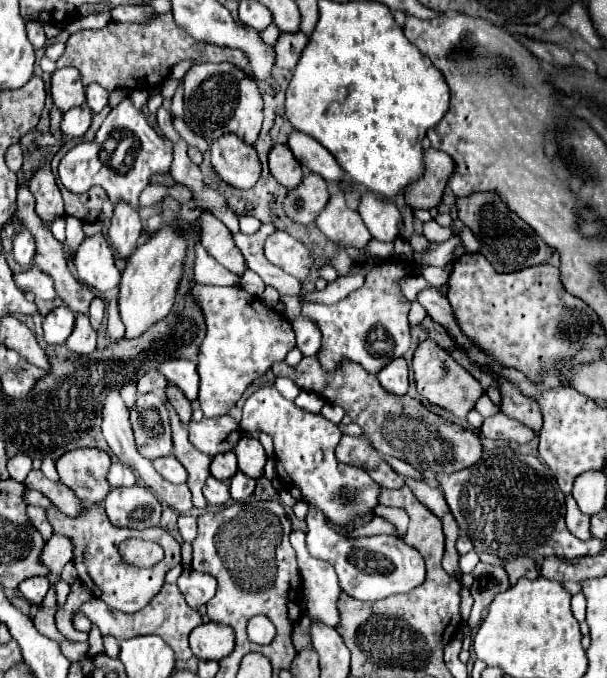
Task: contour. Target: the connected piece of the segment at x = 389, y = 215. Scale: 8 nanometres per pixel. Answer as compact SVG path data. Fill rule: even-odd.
M367 191L361 197L359 215L363 217L373 239L383 241L383 243L391 243L395 239L395 235L399 235L401 215L399 215L397 207L389 201L377 199L371 191Z

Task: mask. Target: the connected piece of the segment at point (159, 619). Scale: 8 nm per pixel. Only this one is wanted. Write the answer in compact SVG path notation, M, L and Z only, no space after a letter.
M165 583L161 587L161 591L147 603L147 607L143 607L137 613L129 615L129 613L115 611L115 609L107 607L101 599L95 599L95 597L89 599L87 603L83 603L79 613L83 613L93 625L97 625L103 635L111 635L117 641L131 639L131 637L137 637L137 635L159 635L161 639L165 639L167 645L171 645L171 649L175 651L175 657L179 661L187 661L187 659L193 657L193 653L189 649L189 643L187 643L187 637L197 625L203 623L203 619L197 613L197 609L187 605L187 601L183 599L183 595L177 589L177 585L169 585L169 583Z

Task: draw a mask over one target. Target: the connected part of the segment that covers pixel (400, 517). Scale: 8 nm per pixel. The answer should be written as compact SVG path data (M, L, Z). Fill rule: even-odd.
M378 505L374 512L375 515L383 517L391 522L397 529L397 537L403 538L409 523L409 516L405 510L397 507Z

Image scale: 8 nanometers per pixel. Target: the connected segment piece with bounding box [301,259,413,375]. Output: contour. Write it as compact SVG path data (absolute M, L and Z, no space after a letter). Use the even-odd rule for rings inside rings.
M385 261L365 275L363 287L349 293L339 303L323 305L306 302L302 305L303 317L315 321L321 329L323 337L317 359L325 371L335 371L341 361L353 361L359 363L367 373L377 375L389 361L405 355L411 345L407 321L411 303L399 291L397 279L407 277L409 273L413 273L413 267L407 261Z

